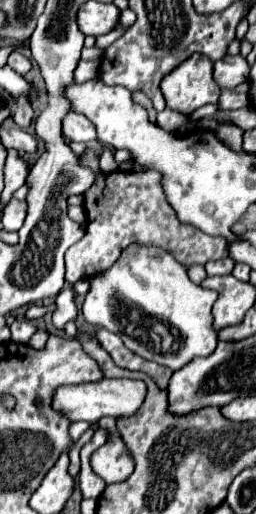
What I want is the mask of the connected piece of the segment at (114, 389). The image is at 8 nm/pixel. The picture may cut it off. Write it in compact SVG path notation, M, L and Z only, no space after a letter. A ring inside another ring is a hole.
M102 379L96 383L82 383L82 385L64 385L58 387L52 395L52 409L64 415L68 421L88 421L98 423L100 417L128 417L128 413L136 413L140 401L144 401L146 385L142 381L132 379Z

